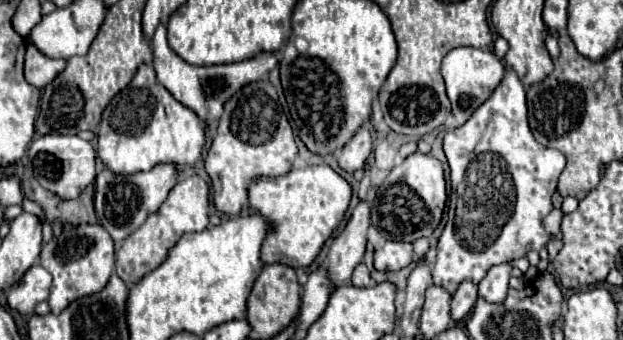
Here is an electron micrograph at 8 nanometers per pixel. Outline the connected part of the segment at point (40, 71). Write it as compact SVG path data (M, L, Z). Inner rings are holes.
M28 41L28 49L26 49L26 63L24 63L24 75L26 81L38 89L46 87L62 69L64 69L66 61L64 59L52 59L46 57L42 51L36 49L36 45L32 41Z

